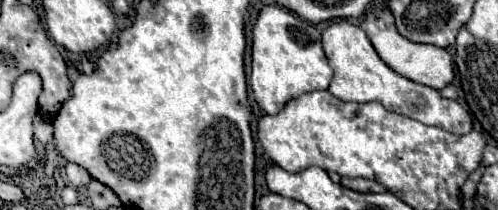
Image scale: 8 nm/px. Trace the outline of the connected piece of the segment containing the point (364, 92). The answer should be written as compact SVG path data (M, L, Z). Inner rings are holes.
M349 21L331 23L323 31L323 51L333 69L333 81L329 85L329 93L339 97L341 101L355 101L355 103L377 101L387 111L407 115L425 125L441 127L449 133L461 135L461 133L469 133L473 129L471 115L459 101L445 99L445 97L441 97L441 93L437 89L409 81L409 79L401 77L399 73L395 73L391 67L387 67L379 59L377 51L373 49L371 41L367 39L367 35L363 33L361 27L349 23Z

